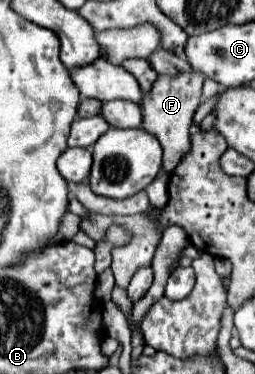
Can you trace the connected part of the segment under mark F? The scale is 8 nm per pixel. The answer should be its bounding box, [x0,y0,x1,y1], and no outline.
[143,71,205,173]

